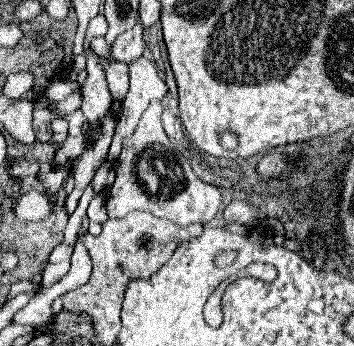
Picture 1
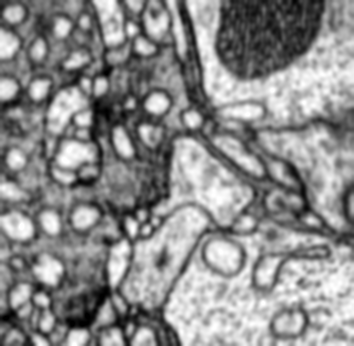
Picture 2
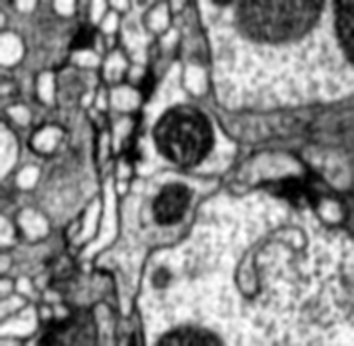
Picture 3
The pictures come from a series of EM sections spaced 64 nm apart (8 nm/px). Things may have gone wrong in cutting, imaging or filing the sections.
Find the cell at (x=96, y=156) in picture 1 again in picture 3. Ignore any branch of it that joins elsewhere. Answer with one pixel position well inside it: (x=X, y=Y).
(x=104, y=136)

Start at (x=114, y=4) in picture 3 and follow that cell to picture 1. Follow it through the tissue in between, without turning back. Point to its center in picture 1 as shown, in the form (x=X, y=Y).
(x=102, y=48)

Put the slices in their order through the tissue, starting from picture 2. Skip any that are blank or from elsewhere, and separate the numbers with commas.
2, 1, 3

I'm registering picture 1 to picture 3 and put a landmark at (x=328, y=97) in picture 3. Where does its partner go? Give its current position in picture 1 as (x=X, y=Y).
(x=308, y=134)

